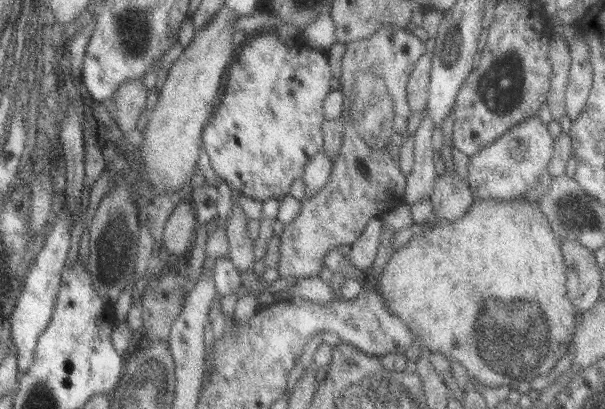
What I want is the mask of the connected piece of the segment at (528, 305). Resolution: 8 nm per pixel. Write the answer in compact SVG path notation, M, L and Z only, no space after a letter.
M522 197L509 201L473 199L473 202L466 208L466 214L454 222L438 220L423 233L413 234L405 245L392 252L381 272L373 277L377 293L381 295L385 309L403 321L409 328L409 332L419 338L421 345L425 346L429 352L439 352L447 360L457 362L461 368L465 368L469 378L473 378L479 385L490 389L504 385L513 387L517 382L527 381L529 383L535 376L546 376L555 366L555 362L566 353L575 330L573 318L575 311L565 292L565 263L560 242L555 239L549 222L540 212L537 203L525 201Z

